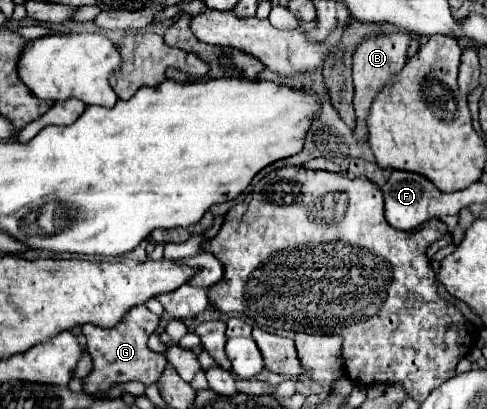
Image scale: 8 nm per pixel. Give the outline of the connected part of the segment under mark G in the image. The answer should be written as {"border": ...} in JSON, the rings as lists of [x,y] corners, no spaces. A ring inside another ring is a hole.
{"border":[[[139,305],[127,313],[127,319],[123,323],[117,323],[111,329],[101,329],[95,325],[85,325],[83,335],[87,339],[87,353],[93,359],[93,371],[89,375],[89,381],[97,387],[85,387],[85,393],[97,393],[107,391],[111,385],[117,383],[129,383],[129,381],[141,381],[143,385],[157,383],[159,375],[163,373],[167,359],[161,353],[153,353],[147,347],[149,335],[157,329],[159,317],[151,313],[145,305]]]}

